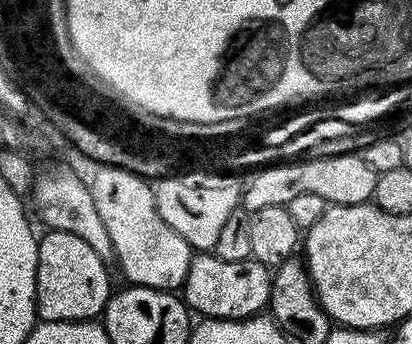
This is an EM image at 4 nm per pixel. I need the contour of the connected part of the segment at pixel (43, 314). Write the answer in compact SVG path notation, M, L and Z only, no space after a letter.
M46 230L37 244L37 317L42 323L84 323L104 312L111 294L110 268L75 233Z

